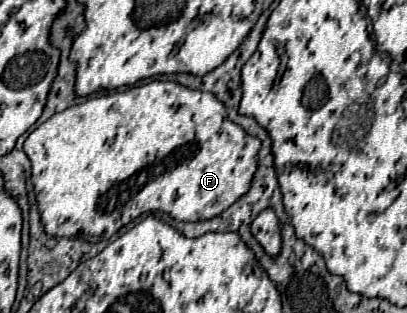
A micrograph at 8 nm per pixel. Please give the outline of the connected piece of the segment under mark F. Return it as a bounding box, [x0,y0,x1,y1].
[24,81,260,243]

